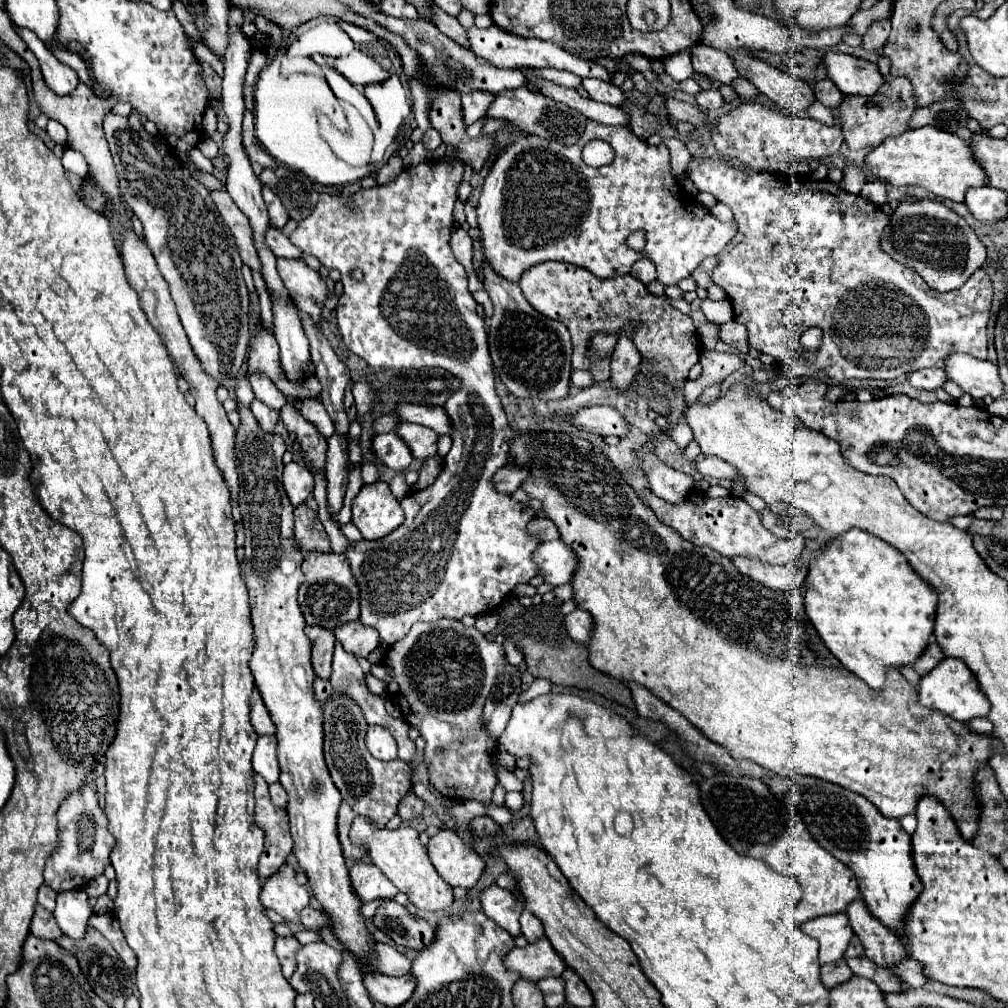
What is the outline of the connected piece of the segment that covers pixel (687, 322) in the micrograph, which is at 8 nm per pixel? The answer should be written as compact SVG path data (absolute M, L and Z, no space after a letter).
M544 261L536 267L530 267L518 281L524 297L530 301L534 309L538 309L544 317L560 321L568 327L572 335L572 367L588 369L588 343L590 337L598 331L614 333L636 321L642 323L634 333L634 345L646 357L644 371L652 371L658 375L666 375L666 379L674 385L688 377L688 371L700 359L700 343L696 339L696 329L692 319L670 307L668 297L654 297L646 291L646 285L634 279L632 275L614 277L614 279L598 279L590 271L582 267L574 267L568 263Z

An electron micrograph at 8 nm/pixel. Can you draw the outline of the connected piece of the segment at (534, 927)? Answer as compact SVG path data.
M524 911L520 915L520 927L522 927L522 935L528 939L528 943L534 943L534 941L544 937L542 923L532 913L528 913L528 911Z

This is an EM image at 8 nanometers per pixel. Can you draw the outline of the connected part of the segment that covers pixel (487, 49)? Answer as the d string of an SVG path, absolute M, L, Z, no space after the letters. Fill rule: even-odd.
M472 25L468 29L468 39L470 39L470 49L486 59L490 65L498 67L498 69L518 69L518 67L552 67L552 69L562 69L562 71L570 71L574 75L580 77L598 77L598 79L608 79L608 73L604 67L600 67L594 61L584 61L578 59L574 55L570 55L568 51L564 51L562 47L556 47L554 43L546 43L546 41L538 41L538 39L524 39L524 37L516 37L508 31L502 31L500 27L492 25L488 29L478 29L476 25Z

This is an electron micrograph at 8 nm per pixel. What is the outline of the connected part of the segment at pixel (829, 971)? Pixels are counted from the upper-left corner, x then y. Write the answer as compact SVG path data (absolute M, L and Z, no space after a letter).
M840 959L838 963L832 963L832 965L822 965L820 967L820 977L822 977L822 983L828 985L828 989L844 983L846 979L852 977L852 971L850 967L846 965L844 959Z

